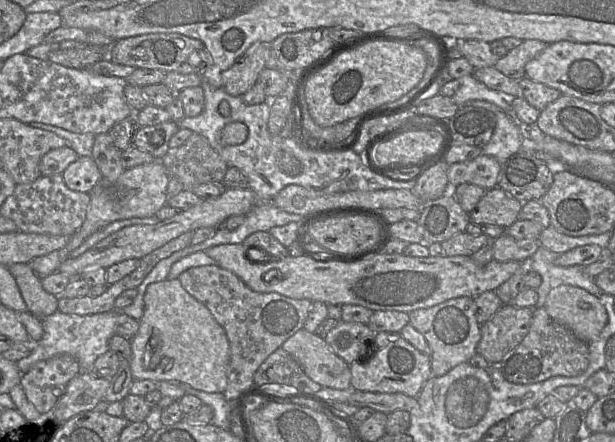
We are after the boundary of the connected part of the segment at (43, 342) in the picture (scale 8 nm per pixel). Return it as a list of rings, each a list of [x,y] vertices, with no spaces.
[[[114,309],[92,315],[76,315],[56,311],[40,318],[43,319],[43,337],[34,343],[34,349],[28,357],[16,363],[20,372],[24,374],[37,362],[59,354],[68,354],[74,357],[78,361],[81,371],[91,371],[96,359],[110,350],[109,341],[117,333],[119,312]]]

